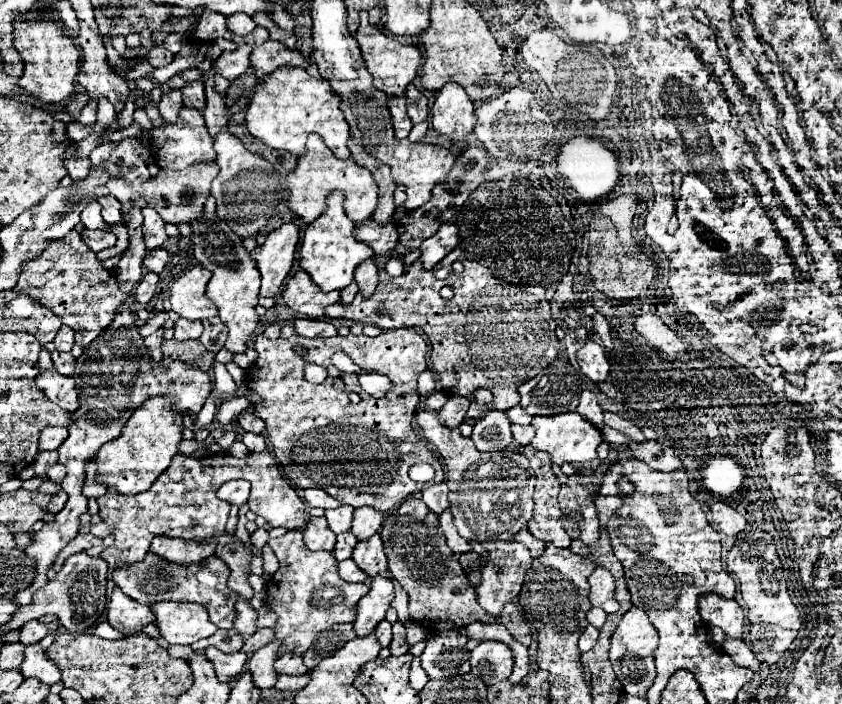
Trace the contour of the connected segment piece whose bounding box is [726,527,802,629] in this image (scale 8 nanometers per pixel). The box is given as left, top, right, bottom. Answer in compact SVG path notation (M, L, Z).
M746 527L726 557L726 571L732 571L734 579L738 579L742 599L748 605L750 623L764 621L764 623L780 625L784 629L800 629L802 619L788 595L786 577L782 575L782 563L778 557L774 535L758 527Z

